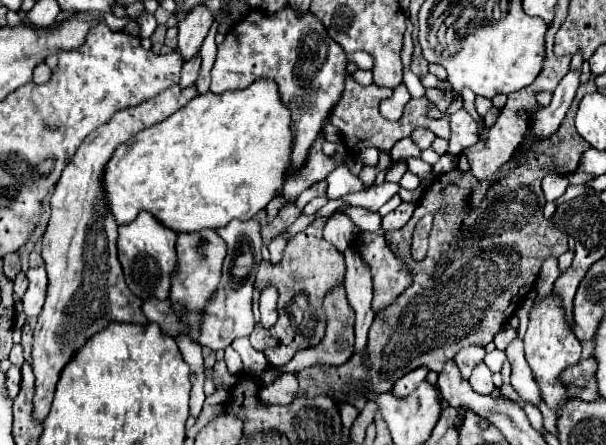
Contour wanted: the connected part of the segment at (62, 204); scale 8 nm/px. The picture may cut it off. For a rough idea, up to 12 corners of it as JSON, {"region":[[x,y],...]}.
{"region":[[194,96],[116,112],[56,184],[48,296],[32,342],[34,420],[112,320],[148,324],[124,284],[104,168]]}

